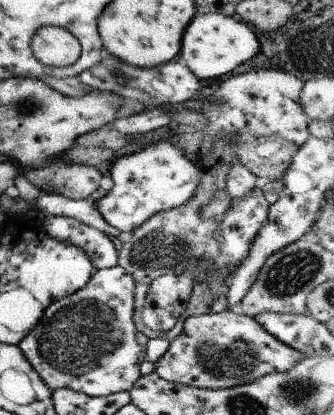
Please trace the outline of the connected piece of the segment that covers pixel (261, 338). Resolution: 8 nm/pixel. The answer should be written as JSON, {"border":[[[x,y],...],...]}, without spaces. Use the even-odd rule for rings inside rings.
{"border":[[[224,309],[214,314],[188,316],[180,336],[169,342],[167,351],[154,365],[156,374],[168,382],[201,389],[227,389],[250,384],[268,374],[288,372],[292,366],[296,366],[300,360],[306,360],[306,358],[308,356],[286,346],[284,342],[274,338],[268,330],[264,330],[256,322],[255,317],[244,315],[240,311]]]}

